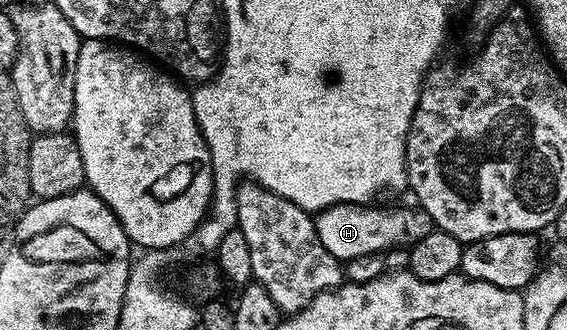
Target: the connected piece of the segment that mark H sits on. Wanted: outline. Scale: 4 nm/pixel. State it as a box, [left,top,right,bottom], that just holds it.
[313,203,435,261]

